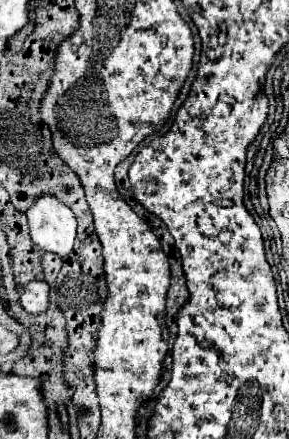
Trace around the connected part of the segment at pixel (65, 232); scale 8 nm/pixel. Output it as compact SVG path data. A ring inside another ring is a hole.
M41 196L27 210L29 236L41 252L67 258L73 250L77 222L73 212L55 196Z

